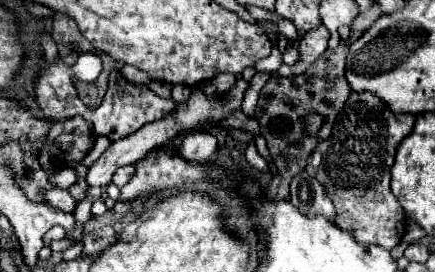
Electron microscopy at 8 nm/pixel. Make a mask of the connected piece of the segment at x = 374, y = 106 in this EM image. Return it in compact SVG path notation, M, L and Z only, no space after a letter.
M352 93L338 115L332 135L310 155L306 173L316 177L336 207L334 223L354 235L358 243L374 243L392 249L404 235L406 215L390 191L390 167L396 147L414 127L414 115L392 113L368 93Z

